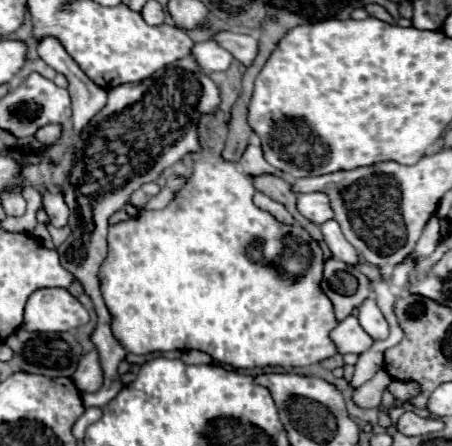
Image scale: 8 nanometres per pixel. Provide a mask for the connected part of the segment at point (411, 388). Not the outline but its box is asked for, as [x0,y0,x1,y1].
[388,379,422,401]

